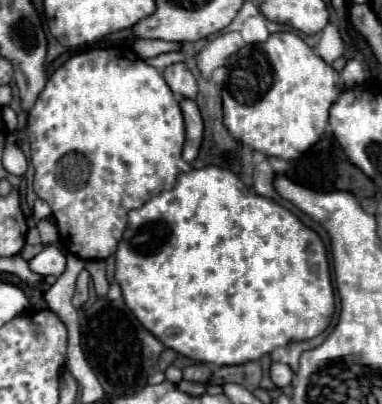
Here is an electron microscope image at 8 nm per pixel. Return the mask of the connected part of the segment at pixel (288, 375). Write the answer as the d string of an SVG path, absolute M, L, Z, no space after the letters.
M272 364L272 368L270 368L270 378L272 378L272 382L278 386L278 388L284 388L284 386L288 386L292 380L294 380L294 370L288 366L288 364Z

